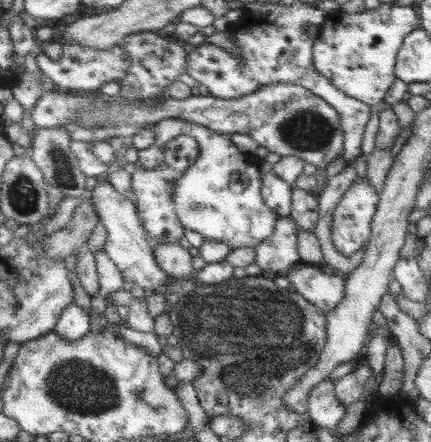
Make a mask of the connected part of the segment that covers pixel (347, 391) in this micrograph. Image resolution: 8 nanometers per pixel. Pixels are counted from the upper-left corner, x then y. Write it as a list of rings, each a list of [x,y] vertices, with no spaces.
[[[362,362],[357,363],[349,374],[332,382],[335,398],[343,407],[357,402],[362,395],[366,395],[363,386],[369,376],[371,369],[362,366]]]

